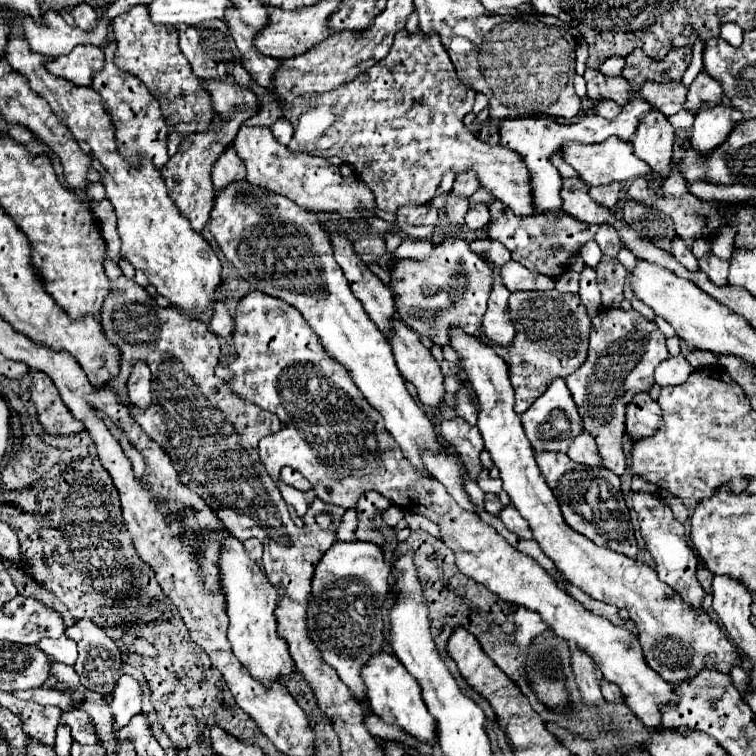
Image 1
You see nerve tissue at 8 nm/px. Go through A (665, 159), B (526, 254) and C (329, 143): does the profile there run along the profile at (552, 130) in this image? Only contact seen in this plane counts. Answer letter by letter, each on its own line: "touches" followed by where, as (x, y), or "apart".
A: touches (639, 123)
B: touches (548, 213)
C: touches (526, 169)

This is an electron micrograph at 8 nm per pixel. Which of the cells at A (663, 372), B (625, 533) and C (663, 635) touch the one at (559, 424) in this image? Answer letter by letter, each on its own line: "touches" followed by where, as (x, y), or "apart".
A: apart
B: touches (551, 451)
C: touches (525, 435)

